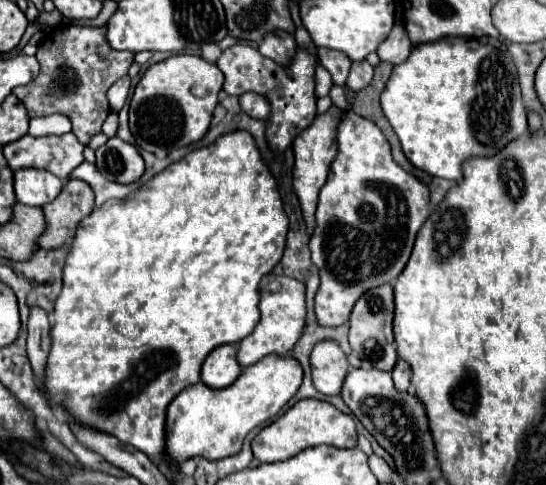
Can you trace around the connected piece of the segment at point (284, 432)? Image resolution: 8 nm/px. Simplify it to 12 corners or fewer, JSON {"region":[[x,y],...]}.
{"region":[[302,399],[252,439],[276,463],[324,443],[356,447],[350,415]]}

